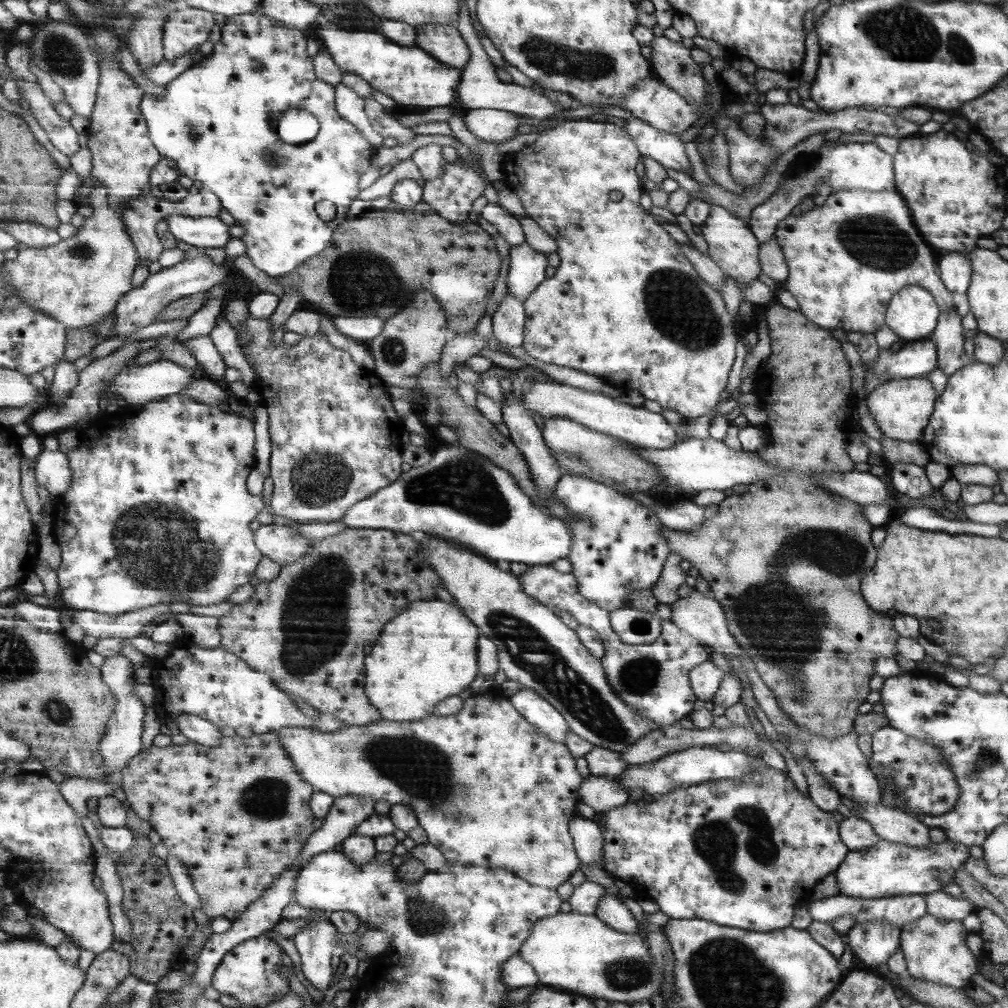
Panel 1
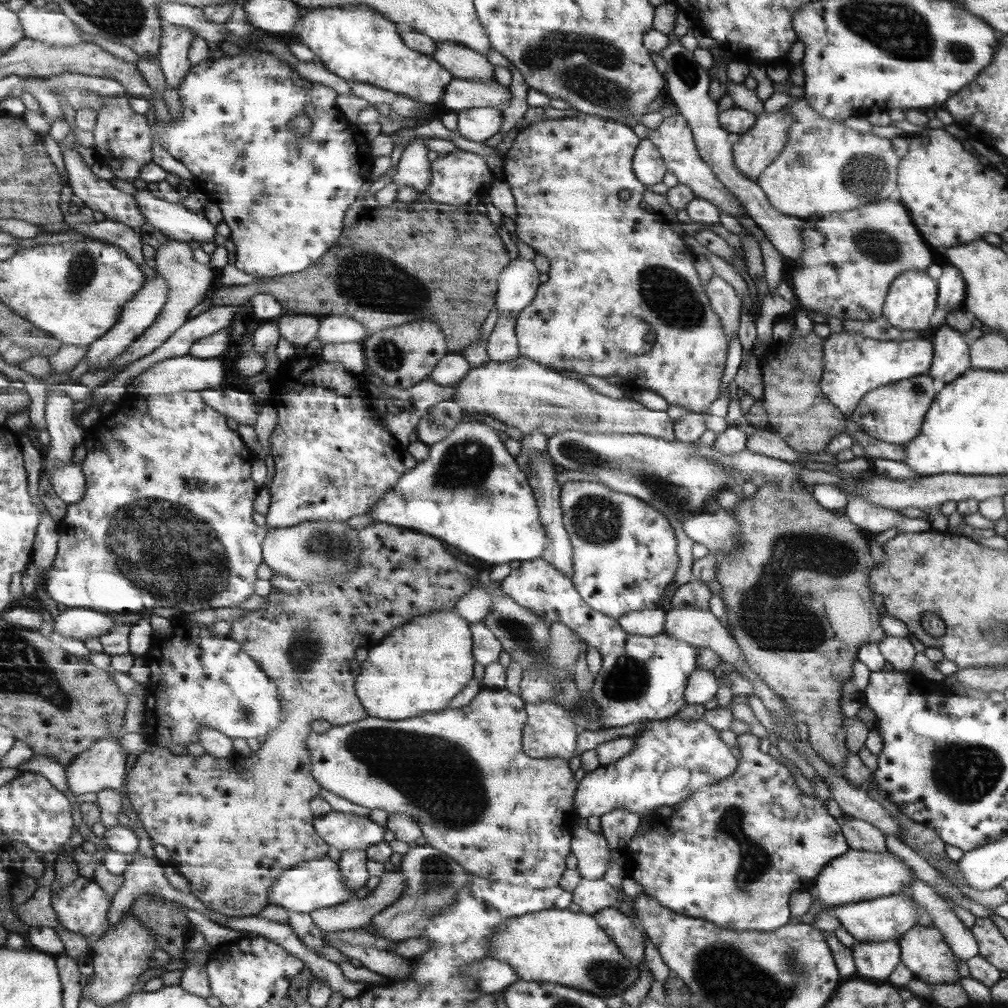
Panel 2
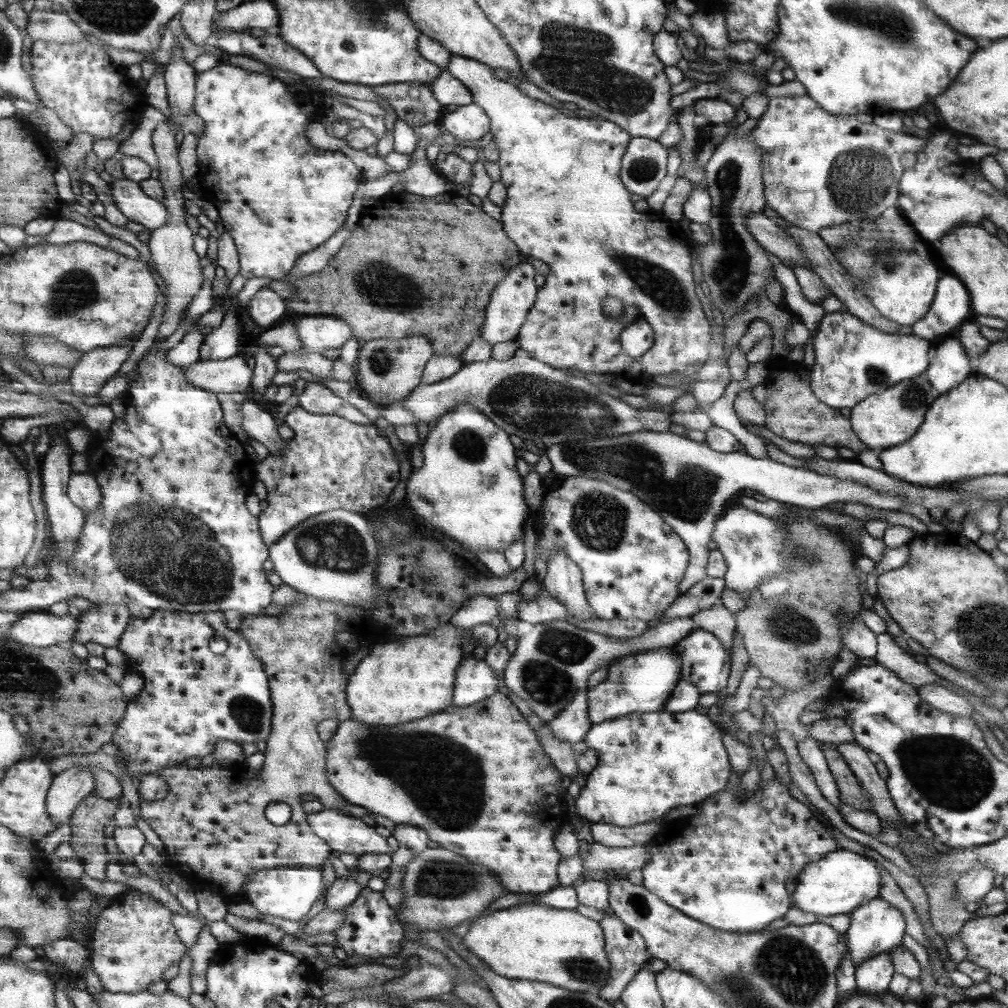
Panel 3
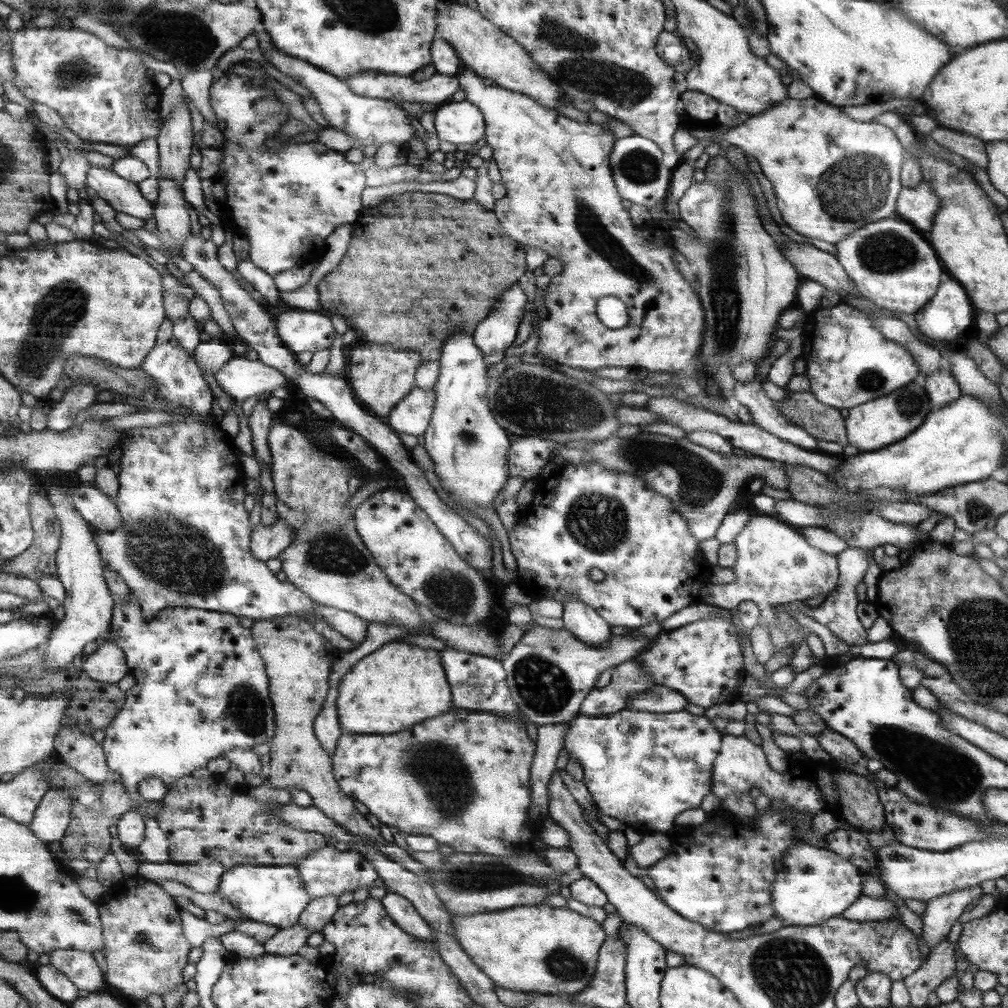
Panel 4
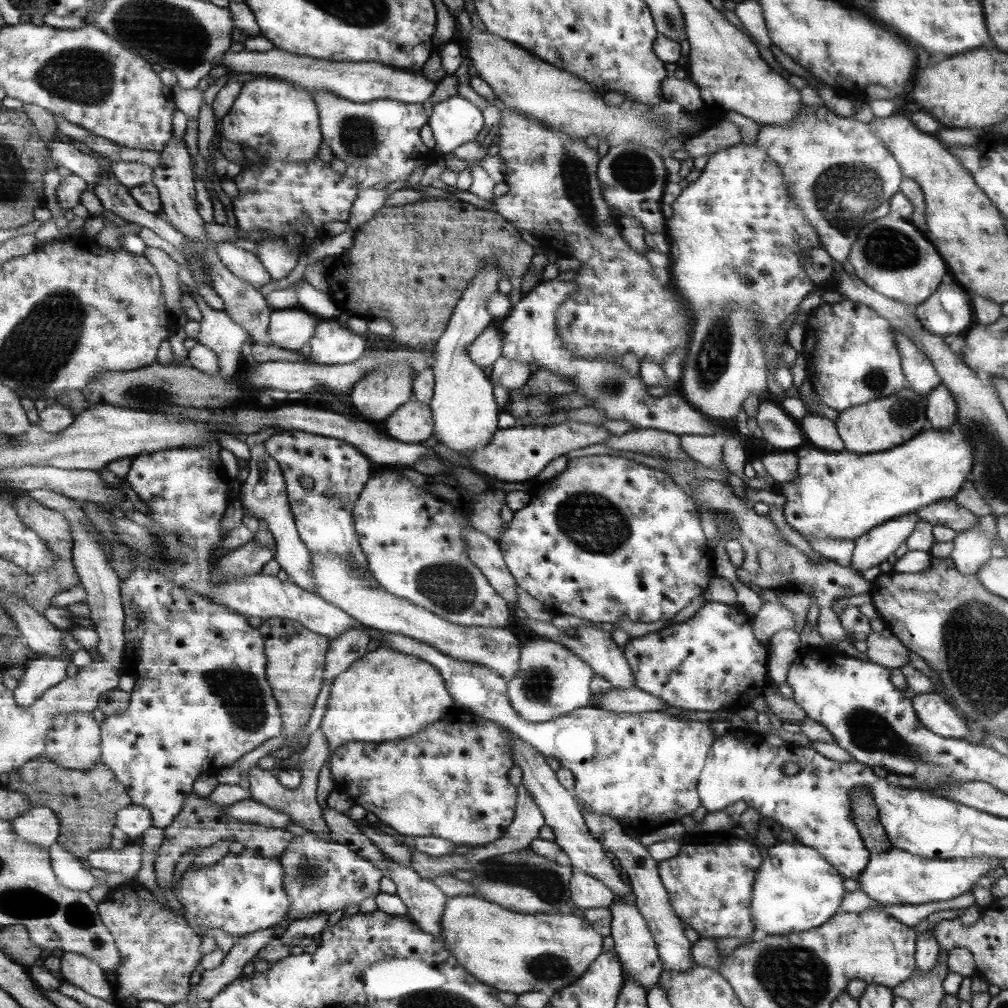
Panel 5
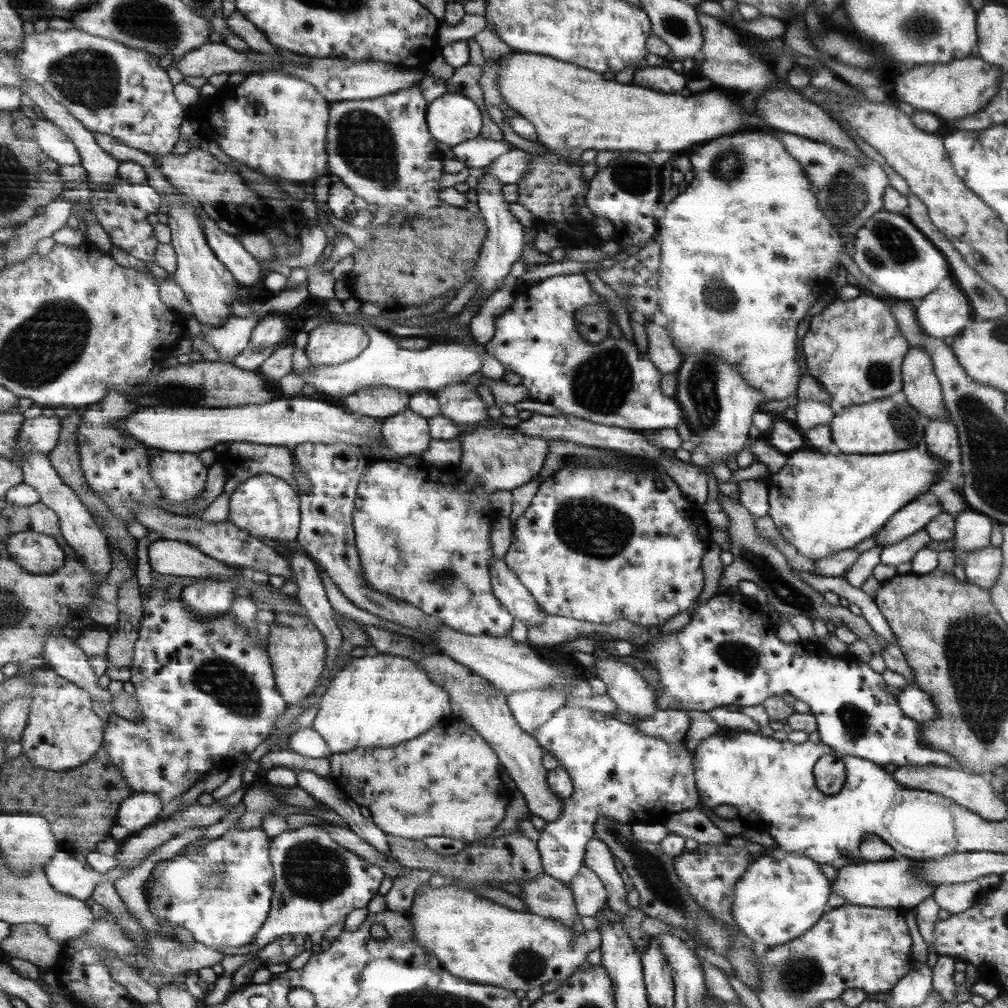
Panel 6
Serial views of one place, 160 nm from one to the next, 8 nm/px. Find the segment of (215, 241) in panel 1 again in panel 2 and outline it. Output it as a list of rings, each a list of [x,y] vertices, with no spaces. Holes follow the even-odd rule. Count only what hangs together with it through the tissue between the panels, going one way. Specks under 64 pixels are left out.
[[[137,190],[137,194],[134,196],[139,209],[141,209],[141,214],[147,216],[147,223],[151,224],[167,238],[185,242],[191,242],[191,240],[196,240],[199,243],[215,242],[215,234],[217,234],[215,225],[211,224],[201,212],[191,212],[181,203],[161,200],[149,190]]]

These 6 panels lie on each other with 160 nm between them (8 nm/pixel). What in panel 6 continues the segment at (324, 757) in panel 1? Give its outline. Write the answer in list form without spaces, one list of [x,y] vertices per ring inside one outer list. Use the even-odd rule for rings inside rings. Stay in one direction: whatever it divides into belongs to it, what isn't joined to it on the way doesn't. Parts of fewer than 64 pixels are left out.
[[[450,716],[446,720],[433,726],[429,731],[425,731],[422,735],[414,739],[407,740],[405,743],[399,743],[395,747],[390,748],[359,748],[353,749],[351,752],[333,754],[329,758],[329,774],[334,780],[334,785],[338,791],[341,791],[349,800],[352,800],[358,806],[365,806],[370,812],[370,819],[378,826],[386,835],[397,836],[407,840],[422,840],[426,836],[443,836],[464,842],[465,846],[473,842],[479,842],[483,838],[492,837],[495,826],[501,822],[503,814],[505,814],[505,806],[509,802],[509,796],[503,782],[499,780],[498,757],[493,749],[475,732],[471,725],[467,725],[457,717]]]

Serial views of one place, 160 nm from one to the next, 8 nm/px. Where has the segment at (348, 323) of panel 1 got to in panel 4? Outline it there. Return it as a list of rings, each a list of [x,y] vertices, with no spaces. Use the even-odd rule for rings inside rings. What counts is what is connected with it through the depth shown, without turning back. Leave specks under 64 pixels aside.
[[[289,309],[278,314],[275,324],[284,345],[294,353],[328,349],[335,336],[332,322],[323,312]]]

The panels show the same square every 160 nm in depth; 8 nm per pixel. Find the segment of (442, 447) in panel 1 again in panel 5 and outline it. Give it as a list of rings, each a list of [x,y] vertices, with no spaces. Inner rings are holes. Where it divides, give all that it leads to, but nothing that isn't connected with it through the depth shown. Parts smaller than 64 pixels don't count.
[[[487,261],[462,292],[454,306],[442,335],[439,336],[434,350],[432,373],[434,387],[432,399],[428,402],[431,411],[432,434],[447,448],[457,453],[471,452],[486,445],[497,430],[499,410],[491,393],[488,371],[483,370],[467,356],[466,348],[474,342],[480,332],[493,322],[487,310],[488,298],[498,292],[497,281],[501,270],[497,263]]]

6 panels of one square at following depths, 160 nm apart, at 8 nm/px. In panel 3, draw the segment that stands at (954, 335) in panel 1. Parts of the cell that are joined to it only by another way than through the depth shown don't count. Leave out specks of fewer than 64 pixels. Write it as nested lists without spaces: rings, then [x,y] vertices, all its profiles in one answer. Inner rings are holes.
[[[948,337],[947,340],[934,343],[933,346],[937,361],[928,365],[923,375],[941,395],[965,380],[972,361],[957,339]]]

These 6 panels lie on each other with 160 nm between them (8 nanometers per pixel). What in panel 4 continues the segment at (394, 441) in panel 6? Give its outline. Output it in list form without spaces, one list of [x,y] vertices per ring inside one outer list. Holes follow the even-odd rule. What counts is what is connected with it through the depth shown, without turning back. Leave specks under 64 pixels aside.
[[[417,388],[410,389],[410,394],[401,399],[387,416],[385,423],[396,433],[420,437],[426,432],[433,414],[434,392]]]

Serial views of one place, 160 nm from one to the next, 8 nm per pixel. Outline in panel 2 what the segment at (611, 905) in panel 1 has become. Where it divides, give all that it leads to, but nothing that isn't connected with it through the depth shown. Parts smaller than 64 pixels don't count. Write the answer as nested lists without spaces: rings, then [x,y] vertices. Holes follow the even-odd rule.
[[[613,907],[603,908],[592,914],[597,923],[605,930],[619,949],[619,952],[629,961],[630,966],[637,968],[643,960],[643,936],[633,926],[633,922],[619,914]]]

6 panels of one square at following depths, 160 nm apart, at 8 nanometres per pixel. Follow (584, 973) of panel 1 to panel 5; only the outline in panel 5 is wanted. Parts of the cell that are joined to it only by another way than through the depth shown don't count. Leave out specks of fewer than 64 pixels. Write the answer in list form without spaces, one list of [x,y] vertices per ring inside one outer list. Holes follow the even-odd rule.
[[[471,896],[449,897],[440,916],[442,945],[472,977],[501,992],[542,992],[547,996],[578,979],[602,952],[599,933],[587,919],[561,910],[551,914],[518,913]]]

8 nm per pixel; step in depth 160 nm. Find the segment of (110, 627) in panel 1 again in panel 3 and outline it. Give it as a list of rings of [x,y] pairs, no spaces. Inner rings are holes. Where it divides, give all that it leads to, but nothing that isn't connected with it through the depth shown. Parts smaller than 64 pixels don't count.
[[[48,612],[22,614],[6,632],[9,639],[27,646],[50,648],[67,644],[79,630],[79,616],[71,612],[65,616],[53,616]]]

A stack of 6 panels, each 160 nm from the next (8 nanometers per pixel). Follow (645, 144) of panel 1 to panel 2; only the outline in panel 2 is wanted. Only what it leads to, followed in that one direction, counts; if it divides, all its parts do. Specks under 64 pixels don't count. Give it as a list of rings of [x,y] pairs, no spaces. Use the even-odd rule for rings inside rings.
[[[677,114],[663,118],[658,127],[647,131],[647,136],[644,139],[649,140],[655,146],[655,150],[659,152],[666,170],[673,172],[678,183],[691,189],[694,197],[711,202],[715,209],[719,209],[723,214],[728,214],[734,218],[743,213],[744,209],[733,198],[733,194],[730,194],[721,185],[721,182],[715,178],[715,174],[711,172],[711,168],[699,158],[697,150],[695,150],[695,144],[693,144],[690,128],[687,126],[687,121],[683,116]]]

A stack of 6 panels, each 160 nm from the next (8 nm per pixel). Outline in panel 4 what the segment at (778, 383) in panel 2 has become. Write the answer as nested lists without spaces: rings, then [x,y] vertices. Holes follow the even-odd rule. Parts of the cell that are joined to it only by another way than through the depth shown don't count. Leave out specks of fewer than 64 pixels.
[[[787,391],[787,398],[776,402],[776,409],[789,424],[801,427],[813,438],[848,445],[845,420],[841,412],[819,401],[814,393]]]

